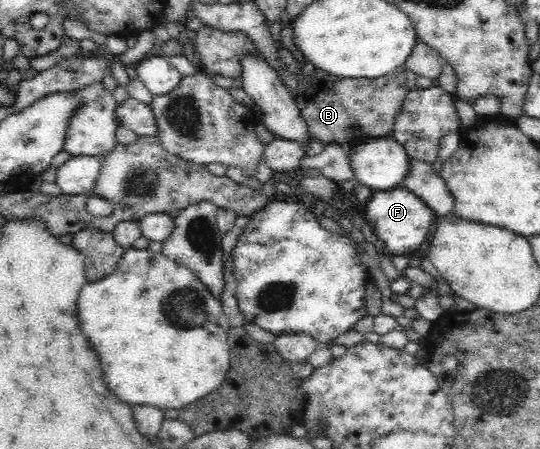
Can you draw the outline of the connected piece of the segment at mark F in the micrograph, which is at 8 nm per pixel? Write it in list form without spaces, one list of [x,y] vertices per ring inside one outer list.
[[[404,186],[391,188],[391,190],[374,191],[369,202],[365,204],[365,210],[369,225],[379,240],[385,244],[385,250],[391,256],[401,256],[419,250],[429,234],[429,228],[435,224],[437,218],[423,199]]]

